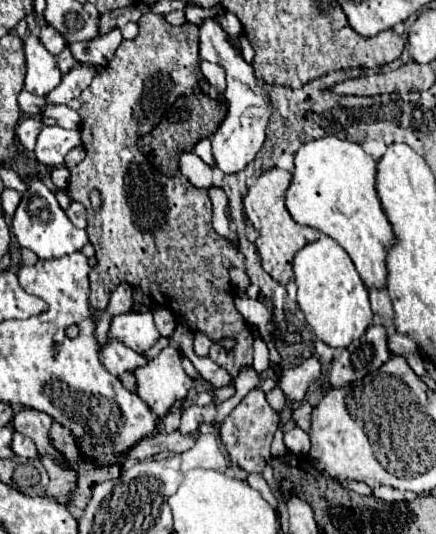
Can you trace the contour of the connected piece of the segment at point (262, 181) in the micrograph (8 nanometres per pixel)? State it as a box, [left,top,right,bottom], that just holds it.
[243,169,319,283]

